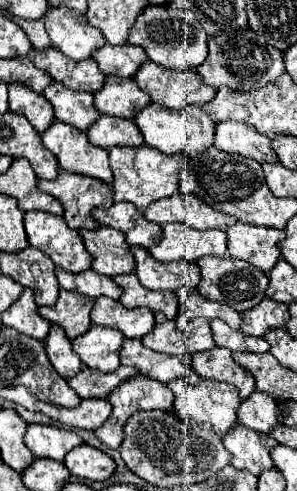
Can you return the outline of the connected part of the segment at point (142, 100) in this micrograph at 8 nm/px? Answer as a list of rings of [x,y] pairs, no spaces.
[[[109,75],[103,89],[95,93],[95,107],[103,115],[133,119],[137,111],[151,103],[149,95],[137,87],[133,79]]]

